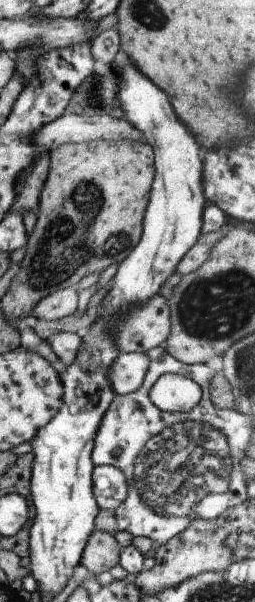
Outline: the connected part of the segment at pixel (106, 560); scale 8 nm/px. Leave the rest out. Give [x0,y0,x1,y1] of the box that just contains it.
[81,530,122,575]

